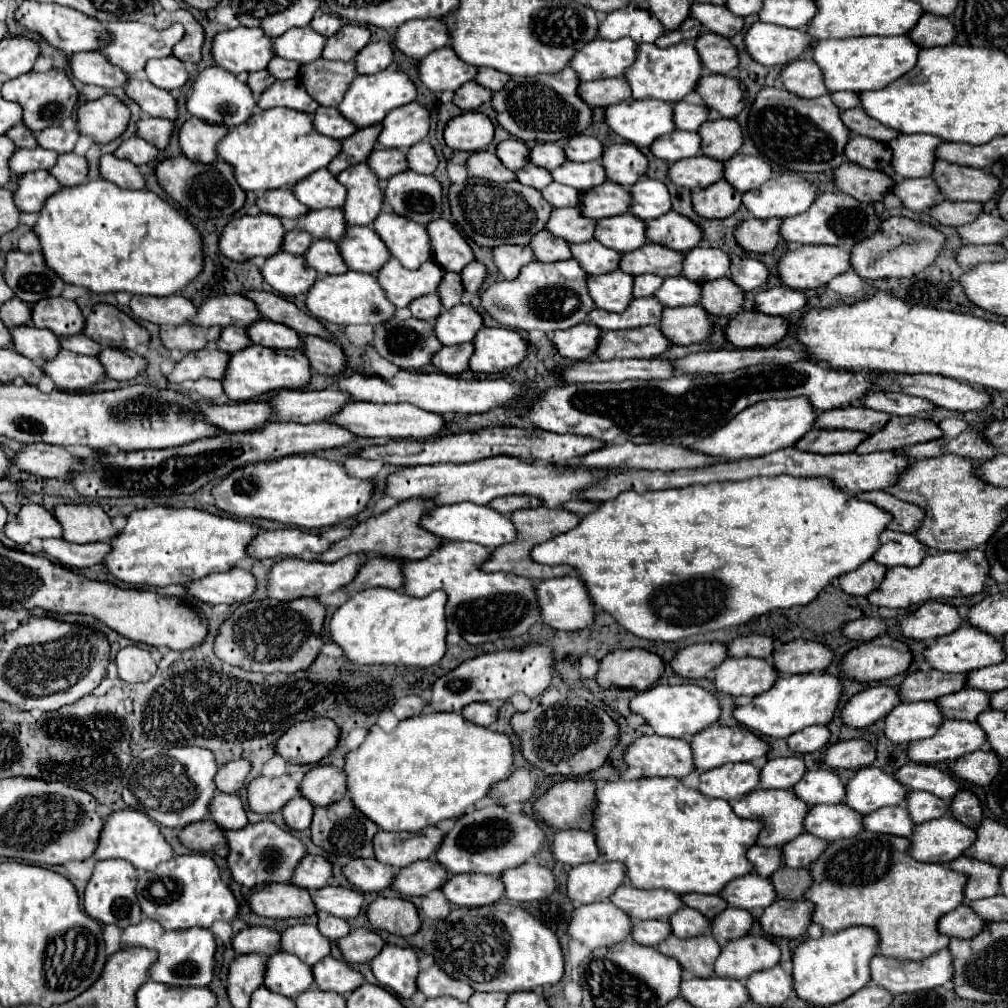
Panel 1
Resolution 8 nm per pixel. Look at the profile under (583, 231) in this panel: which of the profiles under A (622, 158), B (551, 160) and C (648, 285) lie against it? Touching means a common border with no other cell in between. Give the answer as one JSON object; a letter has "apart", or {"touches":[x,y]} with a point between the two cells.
{"A":"apart","B":"apart","C":"apart"}

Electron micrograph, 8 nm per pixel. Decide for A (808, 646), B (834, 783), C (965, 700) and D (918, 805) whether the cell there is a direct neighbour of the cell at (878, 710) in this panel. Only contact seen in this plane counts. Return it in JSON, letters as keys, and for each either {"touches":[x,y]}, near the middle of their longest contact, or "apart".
{"A":"apart","B":"apart","C":"apart","D":"apart"}

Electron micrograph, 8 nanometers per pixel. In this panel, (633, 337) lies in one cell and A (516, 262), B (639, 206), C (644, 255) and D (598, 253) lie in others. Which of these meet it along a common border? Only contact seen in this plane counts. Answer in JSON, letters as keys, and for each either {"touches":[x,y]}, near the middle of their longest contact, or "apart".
{"A":"apart","B":"apart","C":"apart","D":"apart"}

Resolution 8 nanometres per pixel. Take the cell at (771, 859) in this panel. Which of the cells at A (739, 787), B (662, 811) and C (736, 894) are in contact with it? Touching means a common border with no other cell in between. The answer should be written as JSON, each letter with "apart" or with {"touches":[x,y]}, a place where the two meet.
{"A":"apart","B":{"touches":[749,859]},"C":{"touches":[760,875]}}

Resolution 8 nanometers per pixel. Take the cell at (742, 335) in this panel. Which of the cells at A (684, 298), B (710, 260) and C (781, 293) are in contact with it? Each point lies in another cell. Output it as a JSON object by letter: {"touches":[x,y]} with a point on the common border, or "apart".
{"A":"apart","B":"apart","C":{"touches":[770,314]}}

